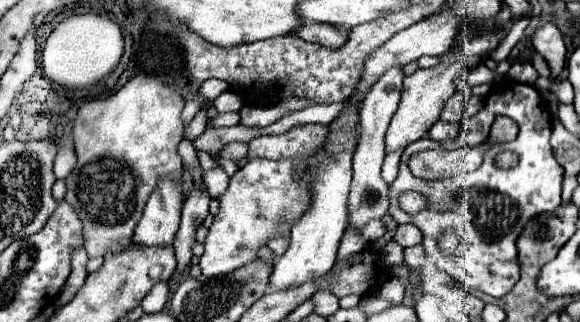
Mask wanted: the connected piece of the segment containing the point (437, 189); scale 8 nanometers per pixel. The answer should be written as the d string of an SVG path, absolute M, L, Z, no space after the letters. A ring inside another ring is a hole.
M503 78L503 80L495 82L493 88L499 88L499 90L491 90L485 96L485 100L483 100L485 106L475 116L471 116L471 118L467 118L467 120L461 122L461 132L459 132L459 136L455 140L435 142L431 138L421 138L421 140L413 142L413 144L409 144L405 148L405 152L401 156L399 176L389 186L389 200L391 200L389 214L399 224L413 222L423 232L423 248L425 248L427 256L435 262L437 268L445 270L449 276L453 276L455 280L459 280L461 284L465 284L471 290L479 290L479 292L485 292L485 294L489 294L493 298L501 298L519 280L519 262L517 262L515 242L517 242L517 236L519 236L521 228L525 226L525 222L531 216L535 216L539 212L553 212L561 204L563 168L559 166L559 162L553 158L553 152L551 152L551 144L549 144L549 138L551 138L551 110L549 110L549 102L545 100L545 96L541 96L541 92L535 90L535 86L529 86L529 84L523 84L523 82L515 82L515 80L509 80L509 78ZM499 114L501 116L509 116L509 118L513 118L519 124L519 138L515 138L513 142L505 142L505 144L493 144L493 148L485 154L485 162L481 164L481 168L477 168L475 172L457 176L457 178L445 178L445 180L421 180L421 178L415 178L411 174L411 170L407 166L411 154L417 154L421 150L431 150L431 148L449 148L449 150L455 150L455 148L463 148L463 146L471 146L471 148L473 146L479 146L489 136L489 126L493 124L495 116L499 116ZM505 150L515 152L519 156L517 166L513 166L513 168L499 168L499 166L495 166L495 156L499 152L505 152ZM405 190L421 192L423 196L429 198L429 206L423 212L415 214L415 216L403 212L399 208L399 204L397 204L397 196L399 196L399 192L405 192ZM447 228L453 228L459 234L459 248L455 250L453 256L447 256L447 254L443 254L437 248L437 240L439 240L439 236Z

